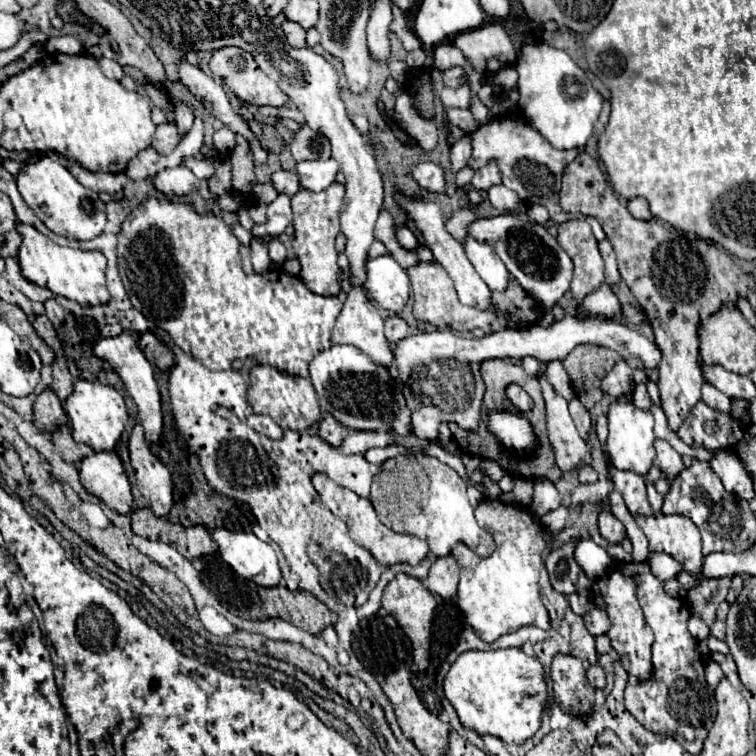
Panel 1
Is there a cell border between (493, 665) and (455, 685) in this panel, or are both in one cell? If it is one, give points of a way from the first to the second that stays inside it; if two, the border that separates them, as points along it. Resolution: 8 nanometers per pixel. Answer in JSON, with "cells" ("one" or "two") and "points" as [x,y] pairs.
{"cells":"one","points":[[464,679]]}

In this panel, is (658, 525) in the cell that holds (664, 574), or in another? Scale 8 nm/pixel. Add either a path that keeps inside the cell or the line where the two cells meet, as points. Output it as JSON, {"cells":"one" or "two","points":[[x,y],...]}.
{"cells":"two","points":[[650,552],[658,552],[672,556],[675,560],[678,560],[678,563],[682,564],[684,570]]}

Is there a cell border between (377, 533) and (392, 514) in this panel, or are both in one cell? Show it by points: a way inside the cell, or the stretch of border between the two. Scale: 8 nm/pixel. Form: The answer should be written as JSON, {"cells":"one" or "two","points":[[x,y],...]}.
{"cells":"two","points":[[371,501],[379,520],[387,528],[401,534],[412,534],[413,536],[425,539],[429,547],[429,553]]}

